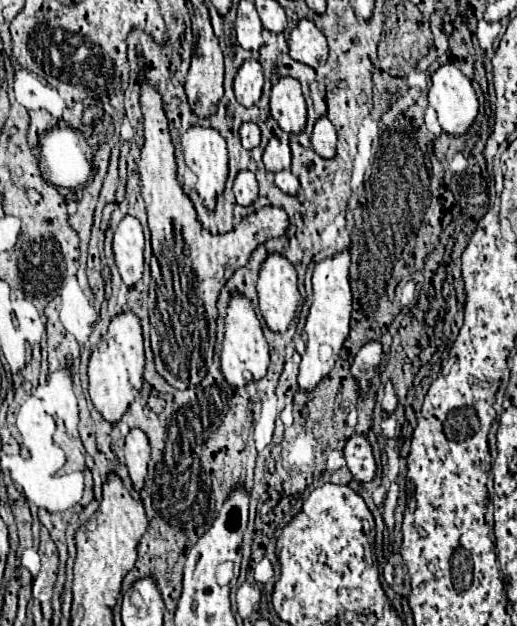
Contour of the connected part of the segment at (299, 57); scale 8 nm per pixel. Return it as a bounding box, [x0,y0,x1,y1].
[288,19,328,67]

